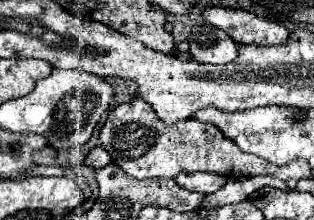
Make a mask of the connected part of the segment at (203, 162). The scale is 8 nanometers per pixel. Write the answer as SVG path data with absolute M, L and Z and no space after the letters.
M144 99L118 105L108 113L108 121L100 129L100 145L110 153L112 161L130 177L176 177L178 173L208 171L224 177L254 177L266 175L270 163L256 155L242 153L236 143L226 139L214 125L200 123L196 119L184 119L174 125L166 125L156 119L156 113Z

